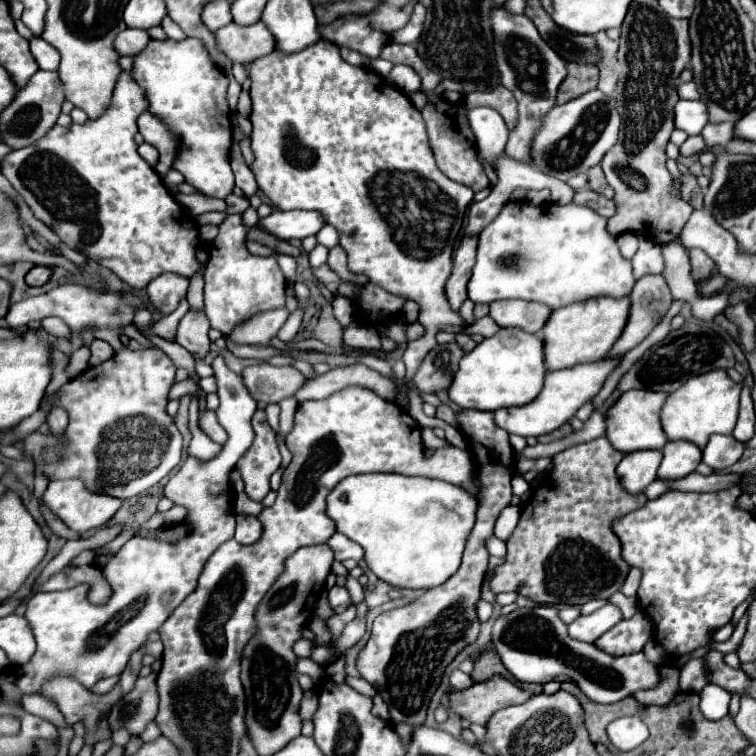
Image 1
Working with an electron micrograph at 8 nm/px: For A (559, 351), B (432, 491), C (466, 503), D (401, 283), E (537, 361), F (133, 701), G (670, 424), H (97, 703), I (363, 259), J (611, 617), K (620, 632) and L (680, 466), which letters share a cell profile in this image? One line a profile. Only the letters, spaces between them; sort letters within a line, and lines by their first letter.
A
B C
D I
E
F
G
H
J
K
L

